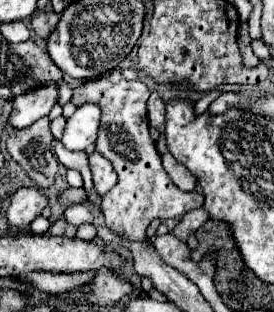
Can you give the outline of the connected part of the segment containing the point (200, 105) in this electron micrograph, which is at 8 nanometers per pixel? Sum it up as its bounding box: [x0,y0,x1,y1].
[194,90,223,116]

